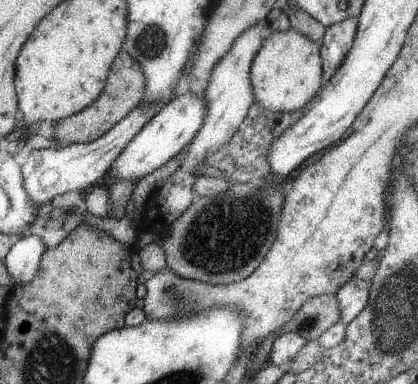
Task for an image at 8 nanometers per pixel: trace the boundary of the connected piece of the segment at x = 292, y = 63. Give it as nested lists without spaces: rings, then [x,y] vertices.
[[[292,28],[286,29],[286,31],[276,31],[270,35],[266,39],[266,45],[262,45],[256,53],[250,67],[250,83],[254,91],[253,103],[260,103],[260,107],[276,113],[292,113],[302,109],[323,87],[320,47],[321,43],[312,43],[312,41],[308,41],[308,37],[304,39],[298,31],[294,31]]]

